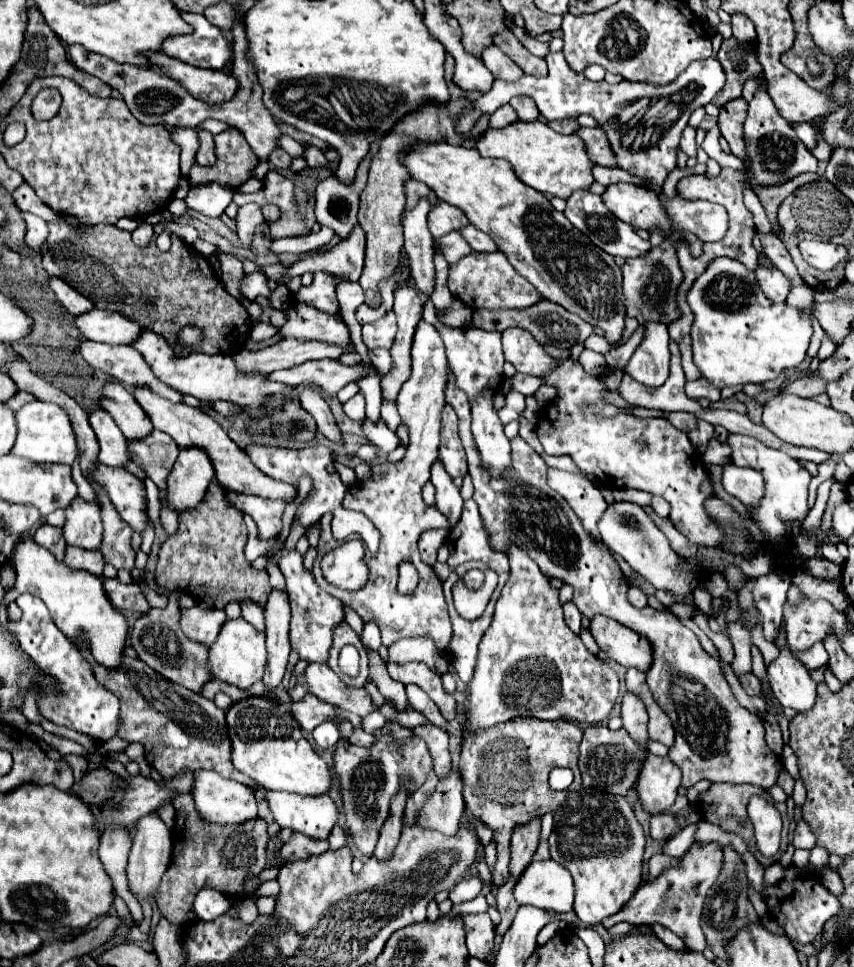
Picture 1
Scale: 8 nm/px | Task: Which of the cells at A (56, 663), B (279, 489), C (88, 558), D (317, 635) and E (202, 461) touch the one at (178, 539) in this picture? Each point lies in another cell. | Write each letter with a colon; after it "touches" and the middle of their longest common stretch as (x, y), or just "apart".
A: apart
B: touches (220, 484)
C: apart
D: touches (246, 539)
E: touches (207, 490)

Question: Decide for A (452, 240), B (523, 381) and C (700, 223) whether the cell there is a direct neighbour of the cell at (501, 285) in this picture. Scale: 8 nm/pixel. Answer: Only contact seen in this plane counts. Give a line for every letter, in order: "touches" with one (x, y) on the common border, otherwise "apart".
A: touches (460, 257)
B: apart
C: apart

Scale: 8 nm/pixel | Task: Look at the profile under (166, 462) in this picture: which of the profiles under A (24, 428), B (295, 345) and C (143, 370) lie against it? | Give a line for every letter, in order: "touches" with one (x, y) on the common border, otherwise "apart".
A: apart
B: apart
C: apart

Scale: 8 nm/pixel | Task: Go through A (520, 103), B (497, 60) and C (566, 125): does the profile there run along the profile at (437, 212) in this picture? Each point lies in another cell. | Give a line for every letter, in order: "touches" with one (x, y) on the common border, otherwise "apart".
A: apart
B: apart
C: apart

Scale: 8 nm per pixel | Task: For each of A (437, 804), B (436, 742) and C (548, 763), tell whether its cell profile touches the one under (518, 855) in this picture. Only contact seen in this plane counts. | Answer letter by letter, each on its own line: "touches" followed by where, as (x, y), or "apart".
A: apart
B: apart
C: touches (510, 842)

